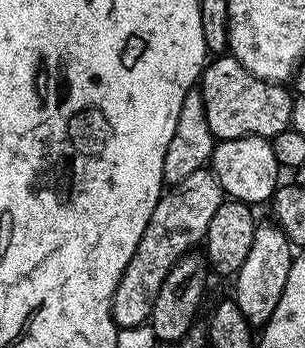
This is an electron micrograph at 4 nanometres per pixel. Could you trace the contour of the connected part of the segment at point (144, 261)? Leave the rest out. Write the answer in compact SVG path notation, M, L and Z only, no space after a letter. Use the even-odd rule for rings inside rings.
M209 167L192 171L188 179L180 179L180 183L169 186L163 192L110 304L114 323L119 330L145 326L149 322L152 303L156 303L160 283L164 283L168 271L172 271L178 258L203 244L208 223L212 223L212 215L216 215L223 199L220 183L214 170Z

